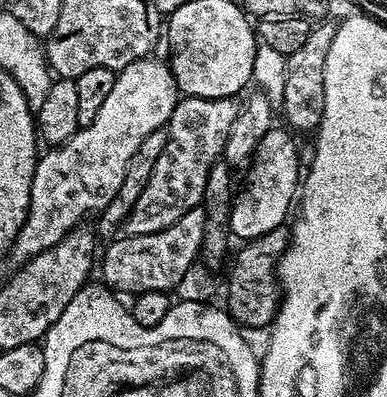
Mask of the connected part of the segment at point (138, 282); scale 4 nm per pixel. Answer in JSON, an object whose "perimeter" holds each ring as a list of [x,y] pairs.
{"perimeter":[[[198,206],[187,210],[187,214],[183,214],[183,218],[179,218],[179,222],[175,222],[171,226],[167,226],[167,230],[159,230],[155,234],[139,234],[138,236],[122,235],[120,238],[114,239],[113,244],[105,252],[105,257],[100,257],[99,272],[101,268],[100,279],[114,293],[129,292],[128,294],[136,294],[138,292],[169,292],[176,289],[177,283],[183,277],[188,267],[198,263],[201,256],[201,242],[203,240],[203,230],[205,229],[205,209]]]}

